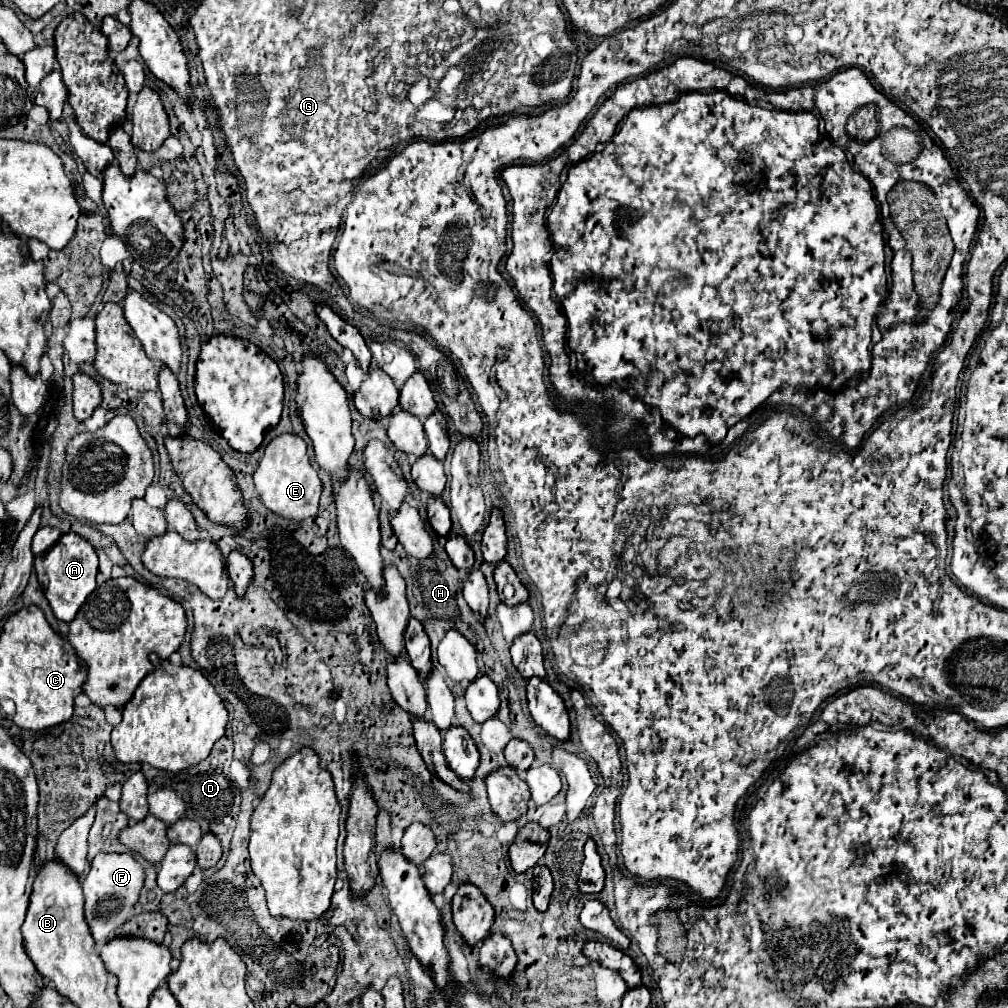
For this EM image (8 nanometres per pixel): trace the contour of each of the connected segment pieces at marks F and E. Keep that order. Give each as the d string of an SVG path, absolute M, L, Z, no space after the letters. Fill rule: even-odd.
M99 853L91 861L91 869L83 879L83 895L85 895L85 921L91 927L91 935L95 941L111 939L115 929L119 929L125 921L135 913L135 903L139 901L139 893L143 889L143 867L129 853Z
M283 433L271 439L253 473L253 483L263 505L281 517L303 521L315 515L319 509L321 481L317 471L309 463L305 441L295 433Z

